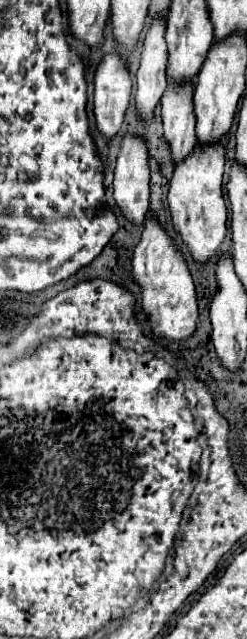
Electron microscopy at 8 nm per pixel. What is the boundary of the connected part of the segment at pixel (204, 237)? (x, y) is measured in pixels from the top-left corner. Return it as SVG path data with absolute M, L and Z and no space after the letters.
M212 143L210 147L196 145L190 155L186 155L174 169L170 181L168 205L172 211L174 227L182 241L190 247L196 263L206 263L216 257L220 245L226 237L226 205L222 197L222 173L224 173L224 143Z

